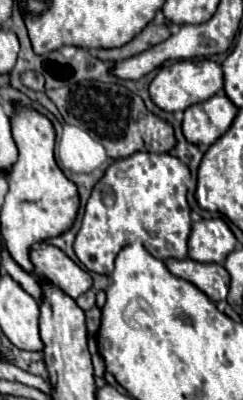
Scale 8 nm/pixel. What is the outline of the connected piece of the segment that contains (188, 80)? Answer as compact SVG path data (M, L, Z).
M179 60L171 66L163 66L149 84L151 100L165 112L185 110L197 102L203 102L223 88L223 70L213 60Z

